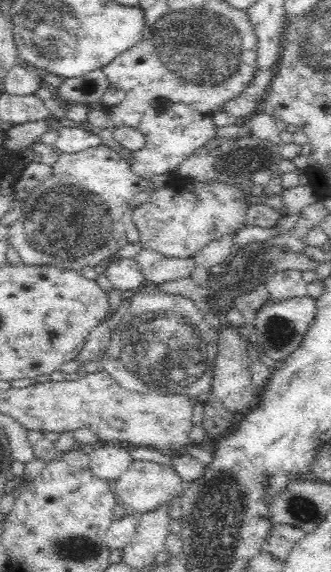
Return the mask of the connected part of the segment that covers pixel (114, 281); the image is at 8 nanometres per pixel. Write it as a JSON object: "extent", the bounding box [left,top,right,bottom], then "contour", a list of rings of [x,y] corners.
{"extent":[100,258,145,290],"contour":[[[113,258],[100,269],[111,282],[112,289],[136,290],[145,281],[145,276],[135,258]]]}

